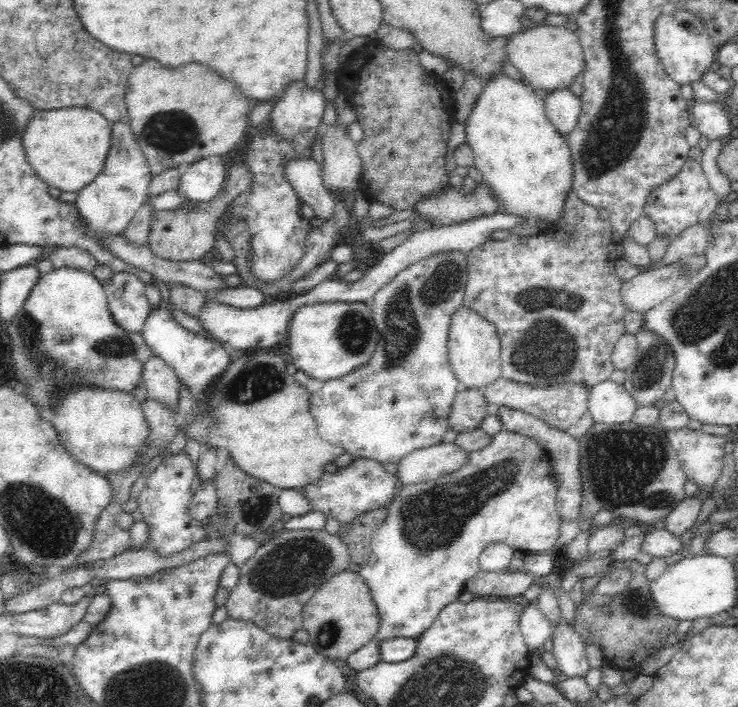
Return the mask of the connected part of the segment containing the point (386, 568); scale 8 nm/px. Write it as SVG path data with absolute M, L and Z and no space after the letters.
M503 428L498 434L494 434L491 437L488 446L484 446L482 450L469 452L468 456L466 456L464 466L460 466L458 470L428 482L398 486L392 502L386 506L387 515L384 518L384 522L381 522L380 528L377 528L373 532L370 540L370 556L360 566L360 570L358 571L370 587L372 598L376 603L376 607L378 607L378 613L380 613L380 631L378 631L378 636L372 642L362 649L356 650L348 658L345 658L345 661L350 664L350 668L352 670L366 670L366 668L371 668L378 664L378 662L381 662L381 658L379 657L379 643L381 641L399 637L420 637L435 622L436 616L440 613L440 610L444 609L445 605L458 601L458 596L463 593L466 581L476 576L476 573L481 569L479 567L479 556L488 545L492 543L504 543L514 550L523 552L544 552L544 550L551 550L558 538L558 530L561 522L561 516L556 508L557 490L552 485L552 480L550 479L553 473L551 463L547 461L547 452L544 447L540 446L533 438L524 436L518 432L510 432Z

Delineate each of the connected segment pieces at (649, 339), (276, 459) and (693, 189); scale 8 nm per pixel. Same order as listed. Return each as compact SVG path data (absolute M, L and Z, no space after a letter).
M644 327L635 334L637 338L637 359L625 370L624 388L634 397L638 408L648 405L659 405L664 401L664 394L671 389L671 380L675 367L674 353L660 337Z
M254 350L251 353L248 351L241 351L241 354L238 354L237 358L234 360L230 360L228 362L228 366L226 370L218 376L218 378L214 378L212 380L212 384L208 386L208 390L204 390L204 400L202 402L196 402L196 406L193 407L193 420L190 423L185 423L182 420L179 421L181 425L179 429L182 429L182 433L184 433L184 437L186 440L195 440L200 446L207 449L225 449L227 451L227 458L232 459L236 466L240 468L240 470L244 471L244 473L248 474L250 477L258 478L261 481L269 482L270 484L284 488L301 488L302 486L306 486L315 480L318 480L322 474L325 472L322 470L322 466L324 464L328 464L328 462L332 462L336 456L340 456L340 454L344 454L344 449L337 447L336 445L330 444L326 442L320 435L314 420L314 417L310 413L309 405L308 405L308 390L306 387L302 387L294 380L292 375L288 374L286 371L286 364L281 356L276 356L275 353L270 352L269 350Z
M689 159L682 172L672 182L666 182L659 187L648 198L644 213L653 220L657 235L666 234L670 241L685 228L712 219L720 204L718 195L707 182L701 162L696 160Z

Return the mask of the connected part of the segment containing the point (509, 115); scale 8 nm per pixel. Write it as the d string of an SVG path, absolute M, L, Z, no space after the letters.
M511 69L492 74L484 81L474 108L465 122L465 143L472 148L476 169L480 171L502 208L528 220L547 220L548 224L560 220L567 193L573 182L573 163L568 142L554 129L545 111L545 104L536 88Z

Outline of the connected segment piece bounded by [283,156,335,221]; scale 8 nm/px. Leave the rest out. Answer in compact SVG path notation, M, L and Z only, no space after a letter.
M295 157L284 165L286 181L299 196L301 205L311 206L316 219L326 220L334 213L334 196L324 189L321 181L322 166L312 157Z

